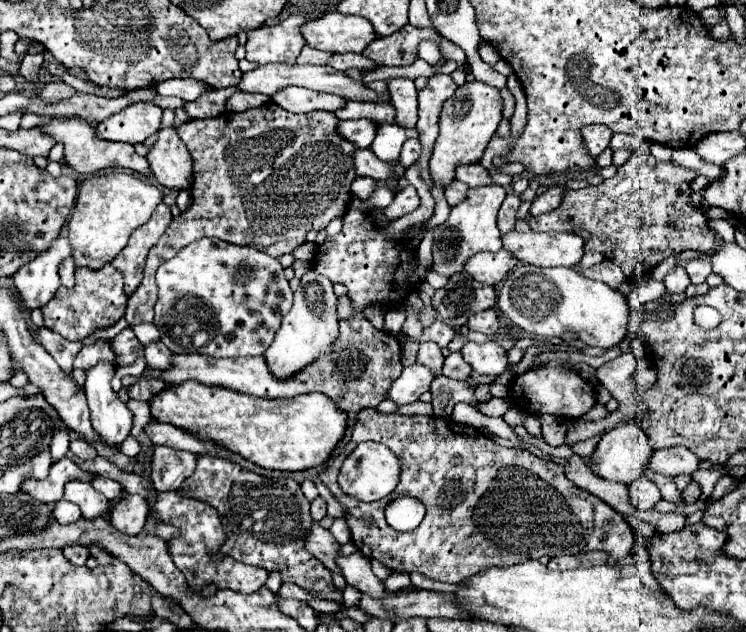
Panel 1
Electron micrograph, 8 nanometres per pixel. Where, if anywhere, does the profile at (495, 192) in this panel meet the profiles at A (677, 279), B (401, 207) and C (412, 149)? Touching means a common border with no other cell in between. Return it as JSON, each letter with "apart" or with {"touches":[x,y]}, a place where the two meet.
{"A":"apart","B":"apart","C":"apart"}

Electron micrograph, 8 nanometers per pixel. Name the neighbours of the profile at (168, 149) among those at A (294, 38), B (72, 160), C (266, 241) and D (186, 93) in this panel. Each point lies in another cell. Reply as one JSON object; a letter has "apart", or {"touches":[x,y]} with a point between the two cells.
{"A":"apart","B":{"touches":[148,164]},"C":{"touches":[190,155]},"D":"apart"}

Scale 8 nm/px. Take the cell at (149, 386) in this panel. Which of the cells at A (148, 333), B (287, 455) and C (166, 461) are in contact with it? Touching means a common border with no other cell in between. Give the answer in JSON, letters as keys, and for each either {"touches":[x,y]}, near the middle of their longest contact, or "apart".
{"A":"apart","B":{"touches":[157,393]},"C":"apart"}

